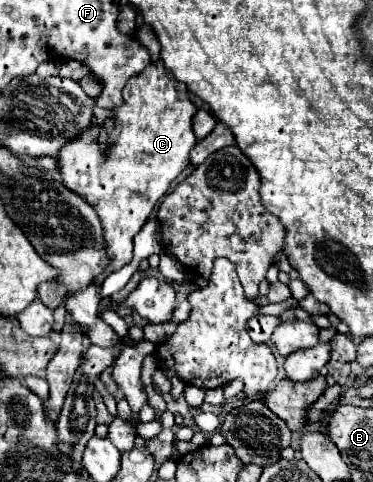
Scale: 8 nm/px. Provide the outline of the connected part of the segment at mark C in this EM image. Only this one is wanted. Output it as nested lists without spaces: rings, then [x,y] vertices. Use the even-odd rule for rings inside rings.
[[[160,60],[128,80],[122,94],[124,106],[116,110],[114,130],[108,132],[108,156],[104,158],[100,150],[92,148],[100,132],[90,130],[82,134],[82,138],[76,138],[72,146],[64,146],[58,158],[64,186],[84,196],[84,200],[94,206],[104,226],[104,240],[112,262],[102,278],[96,278],[96,284],[100,284],[108,272],[120,270],[132,260],[134,236],[146,224],[170,184],[190,166],[190,150],[198,142],[192,130],[198,108],[192,104],[186,86],[178,82]]]

